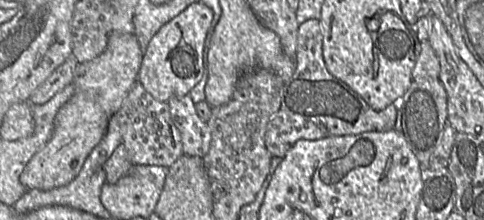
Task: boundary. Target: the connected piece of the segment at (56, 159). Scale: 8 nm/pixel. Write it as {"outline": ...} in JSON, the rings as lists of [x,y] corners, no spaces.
{"outline":[[[112,32],[100,55],[76,64],[73,95],[57,112],[51,138],[20,175],[20,182],[27,190],[51,190],[69,184],[78,175],[90,152],[104,137],[111,116],[119,110],[137,80],[142,57],[143,51],[134,34]]]}

